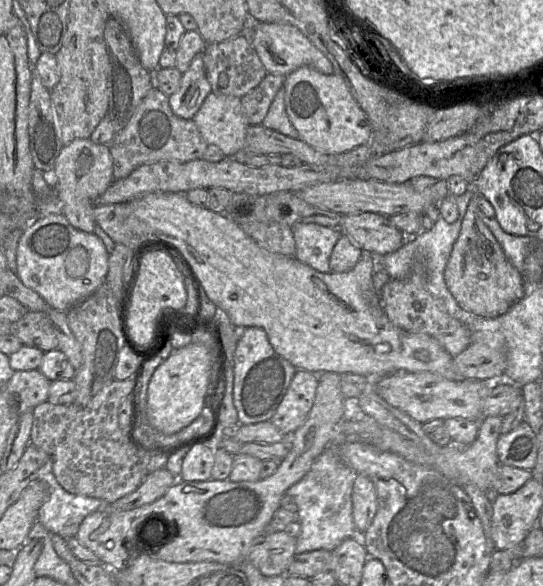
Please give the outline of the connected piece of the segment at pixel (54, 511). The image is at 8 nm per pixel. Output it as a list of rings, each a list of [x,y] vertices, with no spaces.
[[[51,458],[39,469],[37,479],[49,487],[48,499],[41,505],[37,520],[48,532],[64,539],[75,537],[83,519],[94,511],[103,510],[107,504],[99,498],[66,491],[56,480]]]

